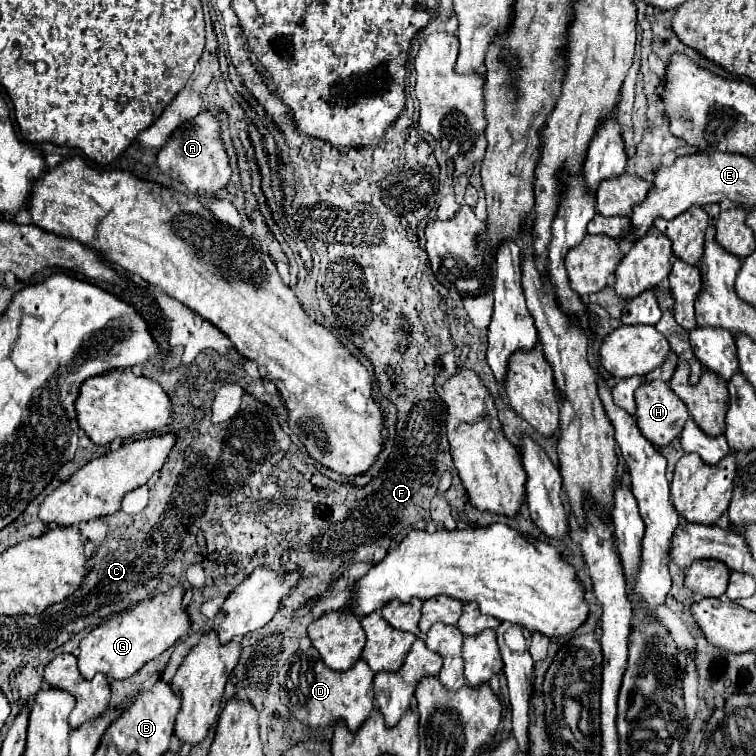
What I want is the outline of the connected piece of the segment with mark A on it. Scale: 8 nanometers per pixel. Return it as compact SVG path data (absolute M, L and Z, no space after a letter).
M202 112L190 122L184 122L180 128L176 128L172 138L158 152L158 168L174 180L186 184L188 192L198 198L212 198L218 190L226 188L230 180L230 166L214 114Z

